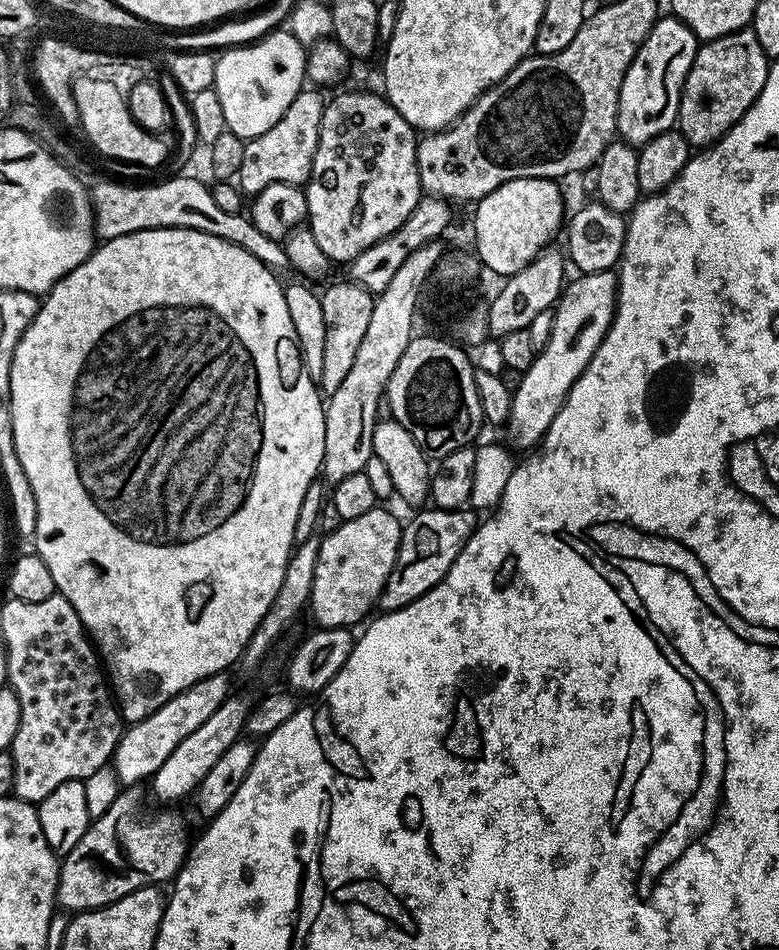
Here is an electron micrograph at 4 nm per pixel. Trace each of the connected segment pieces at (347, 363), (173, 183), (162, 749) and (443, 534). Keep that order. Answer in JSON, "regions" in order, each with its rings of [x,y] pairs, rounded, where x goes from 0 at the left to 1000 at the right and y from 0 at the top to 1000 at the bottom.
{"regions":[[[[426,299],[417,307],[409,308],[413,318],[413,336],[418,341],[418,362],[413,372],[413,398],[408,402],[412,414],[425,415],[439,406],[449,385],[454,385],[454,376],[460,373],[460,363],[470,352],[470,343],[475,343],[479,308],[471,307],[460,299]]],[[[226,185],[207,194],[153,194],[149,189],[128,189],[123,195],[117,195],[116,209],[118,239],[130,254],[157,251],[182,242],[237,240],[300,255],[300,259],[311,259],[311,263],[326,267],[331,276],[350,284],[370,282],[367,263],[361,254],[348,253],[336,246],[317,226],[284,221],[280,213],[275,213],[271,197],[246,185]]],[[[281,707],[270,714],[259,714],[249,722],[234,726],[234,731],[218,735],[218,739],[203,743],[198,752],[166,761],[155,769],[141,801],[150,822],[159,827],[175,827],[198,816],[203,806],[218,798],[223,785],[228,785],[239,773],[249,773],[249,768],[254,768],[254,764],[259,764],[259,760],[264,760],[264,756],[270,756],[270,752],[275,752],[275,747],[280,747],[280,743],[285,743],[285,739],[293,736],[295,725],[290,713],[288,707]]],[[[549,533],[539,538],[544,537],[546,539],[526,544],[517,553],[511,587],[506,592],[506,600],[501,600],[501,608],[485,633],[493,644],[520,640],[526,634],[547,626],[575,603],[578,596],[611,558],[614,543],[605,534],[567,536]]]]}

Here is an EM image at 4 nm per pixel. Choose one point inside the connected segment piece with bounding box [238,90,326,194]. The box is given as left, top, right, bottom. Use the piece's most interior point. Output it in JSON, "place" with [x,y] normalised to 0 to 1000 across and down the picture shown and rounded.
{"place":[366,162]}

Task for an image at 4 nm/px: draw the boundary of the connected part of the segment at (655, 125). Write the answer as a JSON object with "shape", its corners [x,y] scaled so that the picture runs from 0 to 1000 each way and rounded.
{"shape":[[[861,15],[849,16],[843,20],[814,65],[809,65],[804,82],[798,82],[791,125],[795,146],[804,152],[820,154],[834,149],[834,145],[845,145],[845,141],[864,138],[873,121],[878,83],[883,81],[895,49],[893,37],[874,21]]]}

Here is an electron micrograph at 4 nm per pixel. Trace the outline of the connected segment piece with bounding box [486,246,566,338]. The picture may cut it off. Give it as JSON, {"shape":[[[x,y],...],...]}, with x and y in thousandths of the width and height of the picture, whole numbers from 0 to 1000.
{"shape":[[[705,259],[692,265],[685,273],[683,273],[674,282],[665,284],[660,289],[651,292],[646,296],[647,299],[642,303],[642,308],[632,316],[632,321],[624,324],[624,336],[626,339],[626,348],[633,355],[641,356],[655,352],[660,347],[670,347],[679,345],[685,335],[691,331],[709,324],[714,317],[718,316],[721,304],[725,302],[727,294],[724,295],[724,278],[727,282],[727,269],[723,264],[719,265],[714,259]]]}

